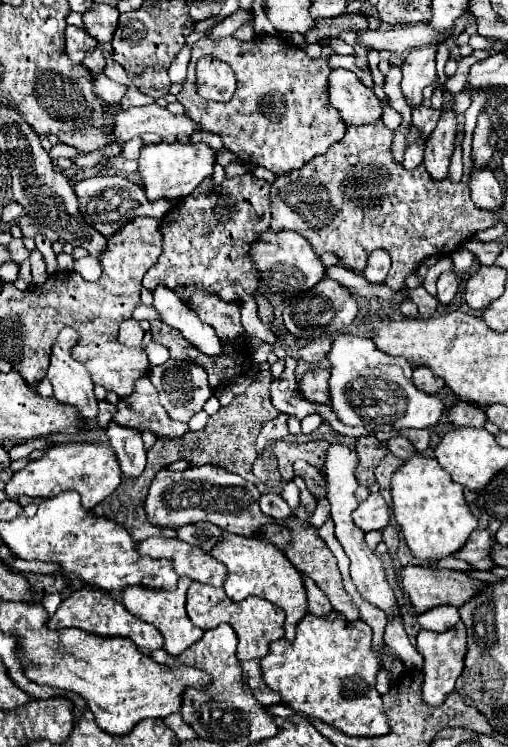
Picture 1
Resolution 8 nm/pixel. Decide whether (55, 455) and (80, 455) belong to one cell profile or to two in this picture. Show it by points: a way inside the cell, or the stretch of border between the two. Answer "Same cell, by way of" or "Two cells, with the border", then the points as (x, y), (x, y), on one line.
Same cell, by way of (65, 463)

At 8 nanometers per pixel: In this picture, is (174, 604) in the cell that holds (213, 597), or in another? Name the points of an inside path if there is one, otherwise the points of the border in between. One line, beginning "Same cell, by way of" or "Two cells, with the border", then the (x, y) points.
Two cells, with the border (193, 581), (190, 584), (190, 587), (187, 591), (187, 600), (185, 607), (188, 616), (190, 617), (190, 620), (198, 628), (201, 628), (204, 631)

